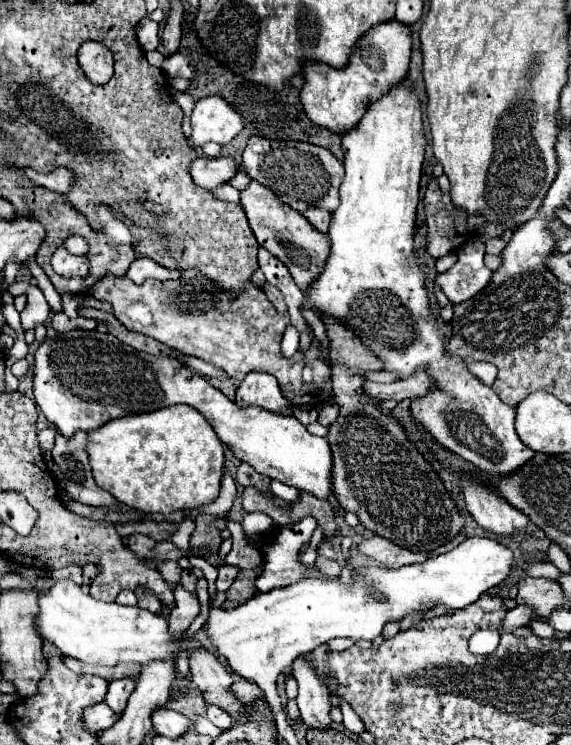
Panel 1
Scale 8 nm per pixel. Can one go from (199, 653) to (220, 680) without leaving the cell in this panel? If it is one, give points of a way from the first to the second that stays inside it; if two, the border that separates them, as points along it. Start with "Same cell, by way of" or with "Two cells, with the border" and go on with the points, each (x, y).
Same cell, by way of (215, 680)

